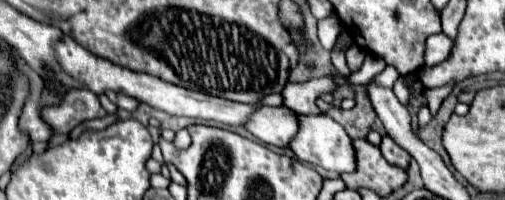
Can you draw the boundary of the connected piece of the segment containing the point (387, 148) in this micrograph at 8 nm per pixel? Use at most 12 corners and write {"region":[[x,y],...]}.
{"region":[[383,136],[379,150],[397,168],[409,170],[411,156],[389,136]]}

